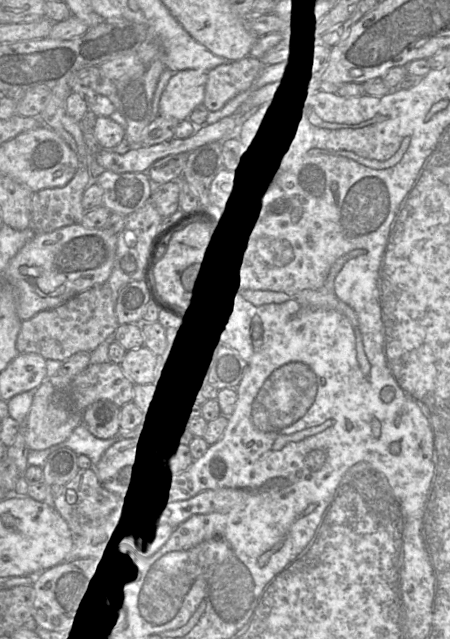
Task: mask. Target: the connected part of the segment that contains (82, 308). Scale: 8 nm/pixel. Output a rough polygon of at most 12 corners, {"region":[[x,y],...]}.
{"region":[[105,282],[23,320],[19,353],[63,362],[118,326]]}

